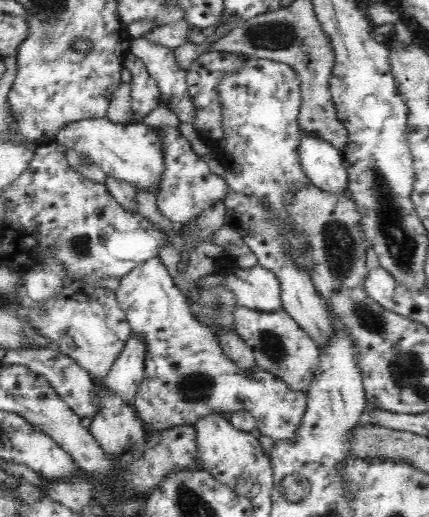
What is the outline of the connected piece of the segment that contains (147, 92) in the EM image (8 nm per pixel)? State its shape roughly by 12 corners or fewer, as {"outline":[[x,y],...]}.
{"outline":[[131,53],[124,67],[132,75],[131,108],[134,120],[157,109],[159,86],[144,61]]}

